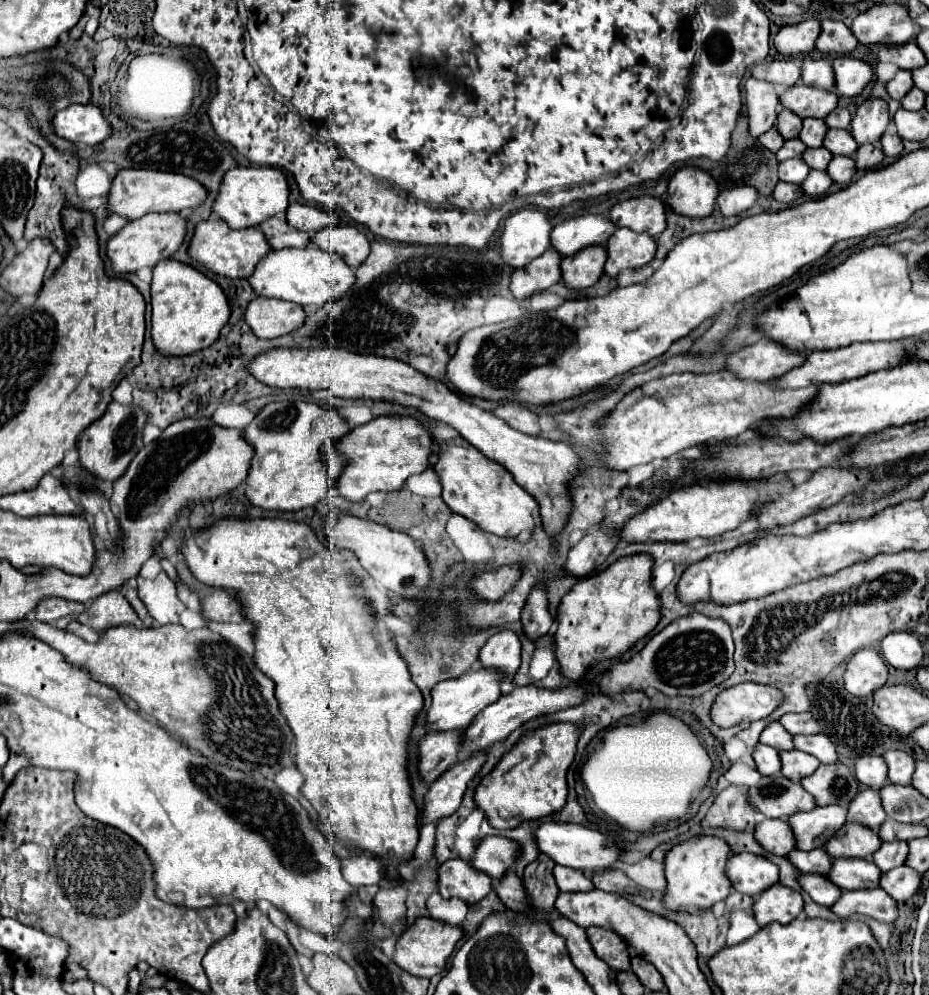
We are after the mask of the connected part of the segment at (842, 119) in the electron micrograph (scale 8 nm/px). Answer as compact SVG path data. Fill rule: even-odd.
M837 107L837 109L833 109L823 121L825 121L825 125L827 125L829 129L849 129L851 115L849 115L847 109Z

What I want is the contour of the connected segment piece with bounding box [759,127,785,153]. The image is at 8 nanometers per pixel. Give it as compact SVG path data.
M773 127L773 129L769 129L765 135L761 135L759 137L759 143L765 147L765 149L769 149L769 151L777 151L785 141L783 141L783 137L777 133L777 129Z

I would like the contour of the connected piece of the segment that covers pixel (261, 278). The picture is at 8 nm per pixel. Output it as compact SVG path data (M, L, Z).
M309 245L303 249L269 251L269 255L265 255L257 263L257 269L253 271L253 275L249 275L247 281L251 289L261 297L283 299L301 307L321 307L333 299L341 299L351 289L351 285L355 283L355 271L339 255L325 255L325 251Z

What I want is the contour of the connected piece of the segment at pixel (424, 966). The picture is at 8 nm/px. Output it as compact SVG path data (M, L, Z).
M417 917L415 923L411 927L407 927L407 931L399 937L395 953L393 953L393 961L403 971L407 971L411 975L431 979L433 975L437 975L437 973L441 973L445 969L447 959L453 953L457 941L461 937L463 937L461 925L449 925L449 923L437 921L433 917Z

